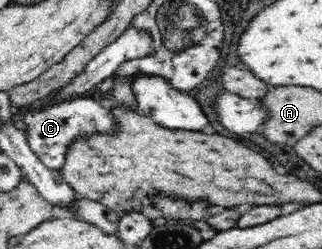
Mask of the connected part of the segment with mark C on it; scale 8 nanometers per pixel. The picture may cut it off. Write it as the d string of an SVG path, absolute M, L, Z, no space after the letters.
M90 96L77 97L64 103L43 105L37 104L20 110L18 117L22 117L27 124L27 136L31 151L49 169L61 169L65 163L68 147L78 137L107 133L114 128L113 117L107 108L103 108Z

